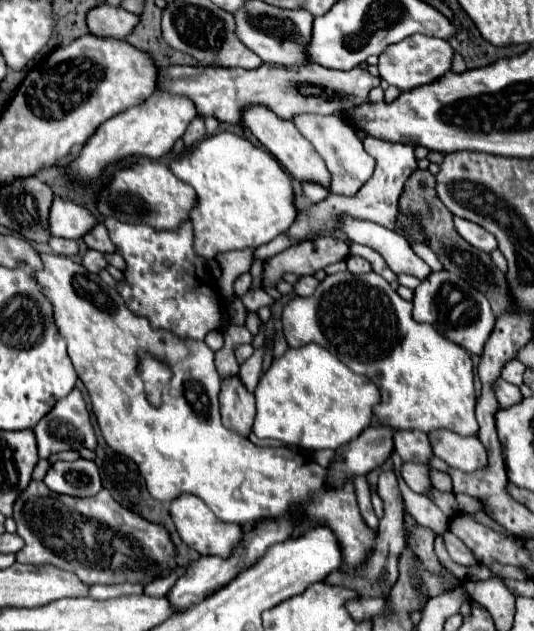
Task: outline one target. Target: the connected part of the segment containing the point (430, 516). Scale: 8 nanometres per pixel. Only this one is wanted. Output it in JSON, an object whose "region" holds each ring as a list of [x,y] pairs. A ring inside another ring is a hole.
{"region":[[[394,467],[393,471],[398,478],[405,508],[407,505],[408,513],[416,520],[417,524],[432,529],[436,535],[442,535],[447,531],[448,517],[428,497],[412,492],[401,477],[400,472]]]}

